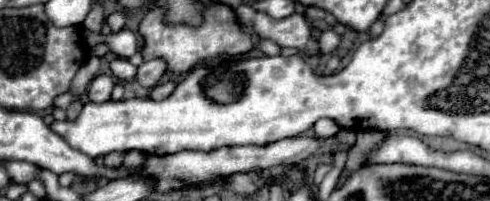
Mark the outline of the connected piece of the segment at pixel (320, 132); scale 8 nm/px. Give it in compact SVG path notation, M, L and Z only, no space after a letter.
M319 119L315 123L315 135L317 137L329 137L329 135L335 135L337 131L339 131L339 125L333 119Z

